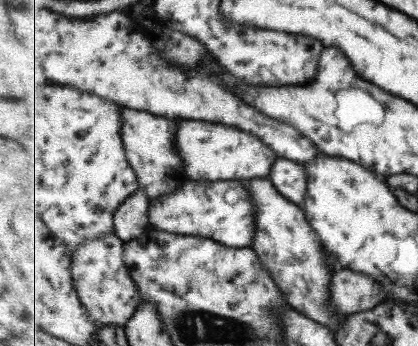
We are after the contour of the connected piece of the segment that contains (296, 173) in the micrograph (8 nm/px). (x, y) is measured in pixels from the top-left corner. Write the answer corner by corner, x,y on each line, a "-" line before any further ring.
280,157
272,167
269,180
288,200
304,205
308,196
308,172
303,164

